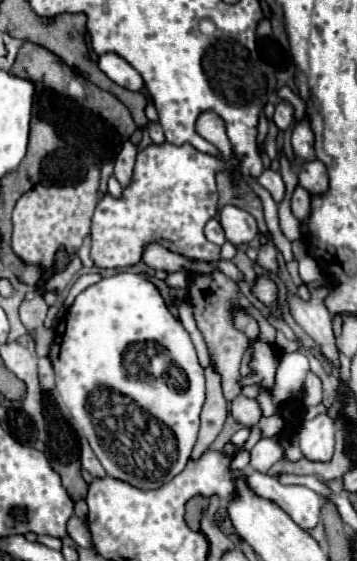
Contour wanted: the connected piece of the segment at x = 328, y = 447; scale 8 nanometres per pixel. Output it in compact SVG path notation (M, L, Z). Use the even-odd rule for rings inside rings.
M318 414L300 424L300 448L308 460L328 462L334 452L334 420L328 414Z

